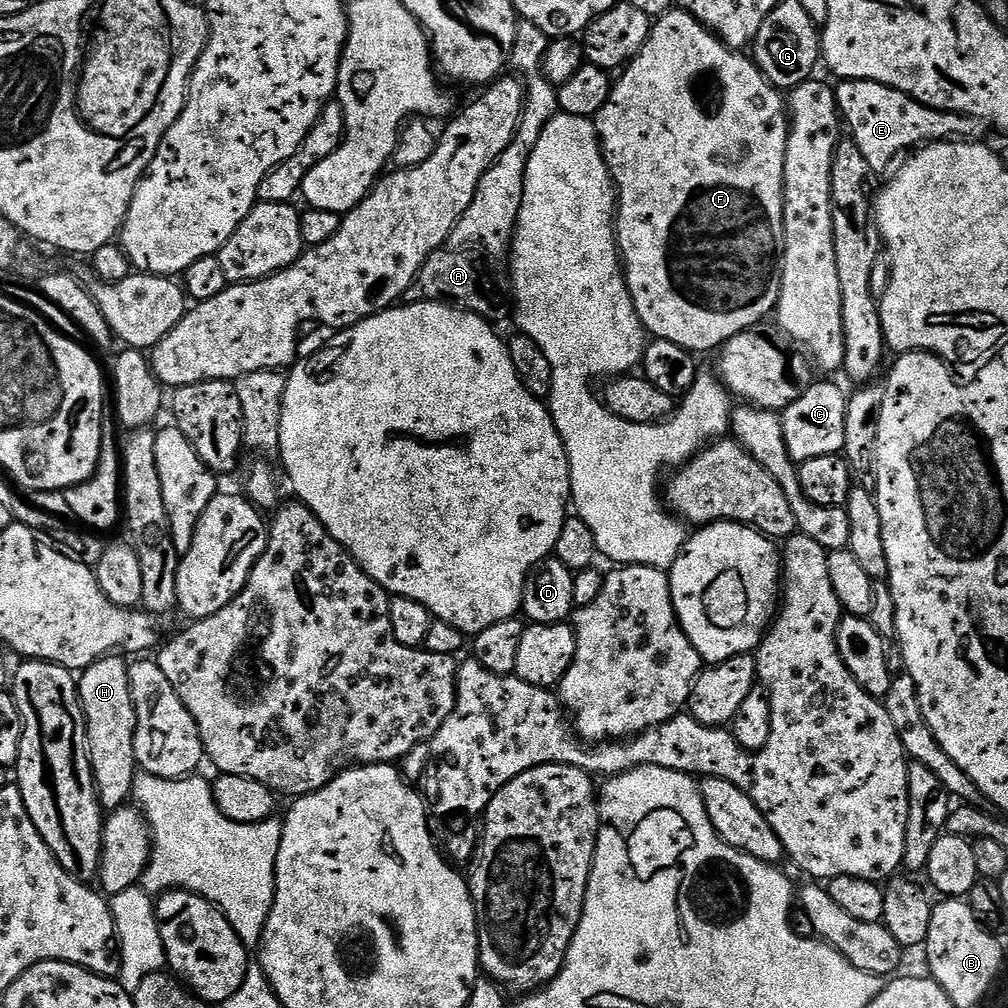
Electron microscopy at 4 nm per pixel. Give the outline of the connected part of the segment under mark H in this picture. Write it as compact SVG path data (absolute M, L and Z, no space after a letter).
M109 654L103 660L96 660L78 676L80 705L88 727L88 757L92 763L96 793L104 810L115 810L129 803L138 773L134 746L136 707L132 701L129 665L116 656L119 655Z

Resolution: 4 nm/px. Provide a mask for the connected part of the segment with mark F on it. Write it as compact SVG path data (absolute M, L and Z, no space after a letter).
M673 7L671 12L665 12L653 23L652 33L646 38L642 50L632 60L628 61L626 67L619 73L618 79L612 85L612 93L602 106L602 110L594 118L596 132L600 135L600 150L604 153L604 161L608 167L608 172L612 176L612 183L616 185L616 247L620 249L620 258L624 274L628 278L628 289L632 295L632 301L636 307L636 312L640 320L644 323L645 329L655 339L674 342L678 346L688 349L693 354L708 352L719 349L727 340L734 338L740 332L745 332L747 328L754 328L757 324L767 321L775 313L776 303L780 297L780 261L782 259L782 249L784 247L784 158L786 156L786 138L788 137L788 125L790 123L786 111L786 100L782 95L781 89L775 88L771 82L762 73L756 65L755 59L744 57L743 51L735 48L728 48L712 31L704 24L699 24L696 19L683 8Z

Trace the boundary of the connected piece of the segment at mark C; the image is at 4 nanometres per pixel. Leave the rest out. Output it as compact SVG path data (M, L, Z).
M813 382L802 394L802 398L798 398L798 402L783 409L782 423L786 434L786 450L790 450L790 458L803 462L810 458L843 453L846 442L847 405L848 396L838 385Z

